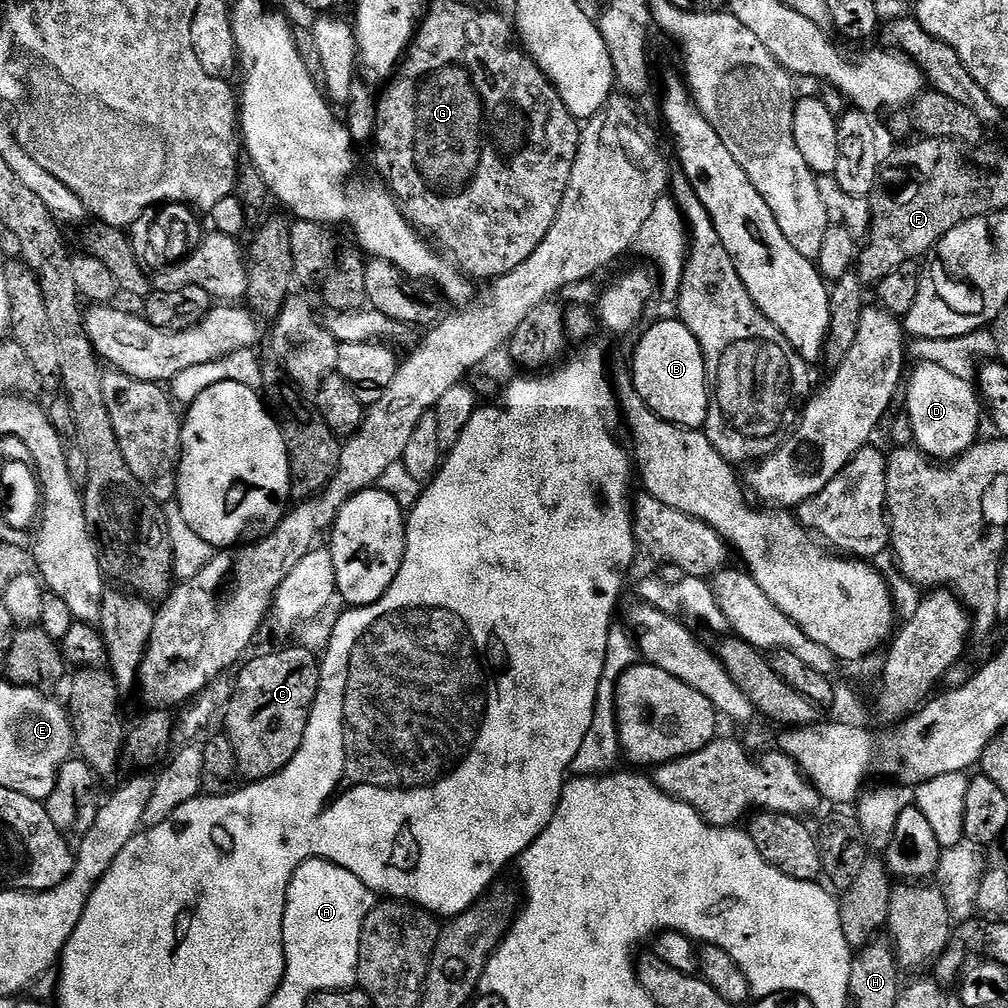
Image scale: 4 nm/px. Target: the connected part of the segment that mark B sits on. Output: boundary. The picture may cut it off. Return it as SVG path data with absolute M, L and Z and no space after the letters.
M679 318L660 320L645 330L632 352L630 375L642 402L646 402L654 414L680 428L703 429L708 421L710 399L708 371L698 338L690 334Z

